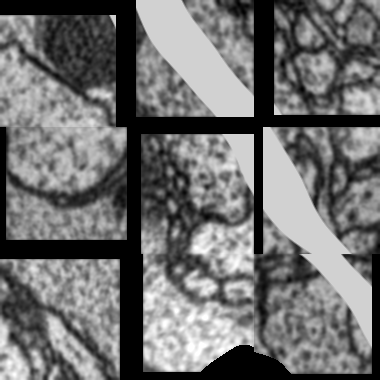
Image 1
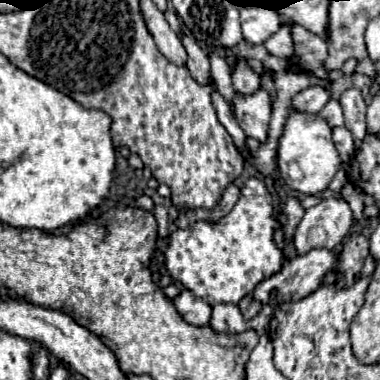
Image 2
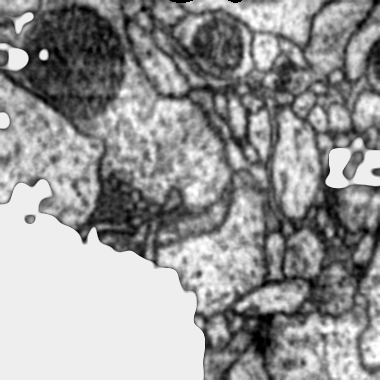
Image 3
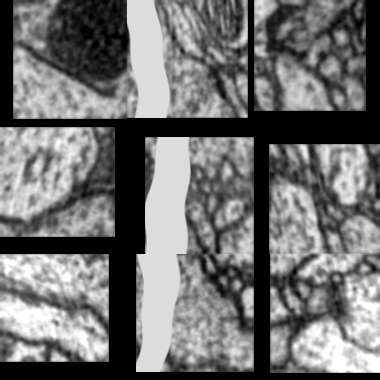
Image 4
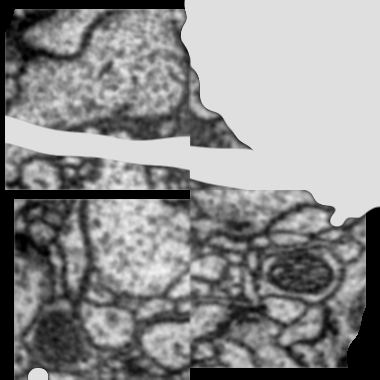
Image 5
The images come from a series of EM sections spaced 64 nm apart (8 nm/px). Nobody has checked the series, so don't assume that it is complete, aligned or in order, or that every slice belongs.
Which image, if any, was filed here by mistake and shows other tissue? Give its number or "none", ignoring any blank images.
none

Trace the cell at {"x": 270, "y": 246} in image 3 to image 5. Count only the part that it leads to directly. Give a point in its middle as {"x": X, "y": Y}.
{"x": 91, "y": 291}

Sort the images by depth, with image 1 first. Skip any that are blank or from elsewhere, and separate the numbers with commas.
1, 2, 3, 4, 5

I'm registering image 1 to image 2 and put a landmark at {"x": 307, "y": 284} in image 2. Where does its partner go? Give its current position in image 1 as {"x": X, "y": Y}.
{"x": 306, "y": 268}

